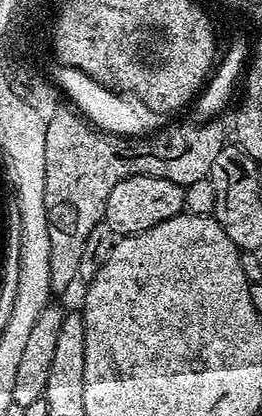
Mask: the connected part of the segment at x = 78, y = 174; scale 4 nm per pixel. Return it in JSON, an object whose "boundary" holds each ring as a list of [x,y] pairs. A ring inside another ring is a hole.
{"boundary":[[[76,109],[57,110],[48,115],[45,123],[45,179],[43,180],[43,204],[47,204],[47,232],[51,236],[51,288],[61,292],[72,282],[78,281],[79,259],[83,257],[83,247],[87,235],[95,224],[103,221],[107,196],[111,196],[111,188],[119,184],[119,180],[127,180],[131,176],[159,176],[163,180],[171,180],[175,184],[187,187],[197,180],[208,178],[211,164],[215,164],[215,156],[227,144],[227,130],[220,126],[220,121],[185,122],[182,126],[166,125],[156,133],[144,137],[125,137],[109,134],[99,130],[92,122],[86,121]]]}

